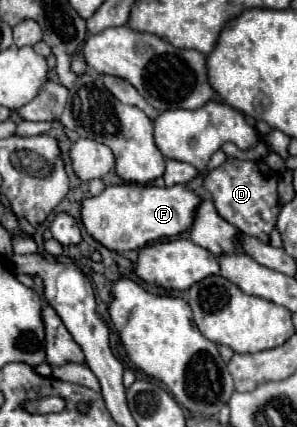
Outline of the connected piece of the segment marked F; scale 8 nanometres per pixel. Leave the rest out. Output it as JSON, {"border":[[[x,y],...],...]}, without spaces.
{"border":[[[123,183],[123,185],[107,187],[97,197],[85,199],[81,207],[81,219],[87,233],[107,249],[131,251],[131,249],[141,249],[151,241],[169,239],[187,231],[193,225],[195,211],[201,205],[201,201],[203,197],[199,195],[199,191],[187,185],[143,187],[137,183]]]}

